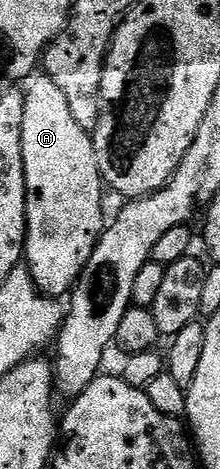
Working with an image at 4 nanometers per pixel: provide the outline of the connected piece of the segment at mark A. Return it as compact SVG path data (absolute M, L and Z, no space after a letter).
M41 74L28 81L24 94L23 170L27 226L23 260L37 289L45 296L61 298L81 277L86 262L95 250L97 240L105 230L107 215L105 216L105 204L101 201L103 181L99 162L95 158L93 137L83 130L83 126L79 126L79 122L75 122L75 117L71 115L71 105L67 103L63 90L59 90L59 86L55 86L49 76Z

